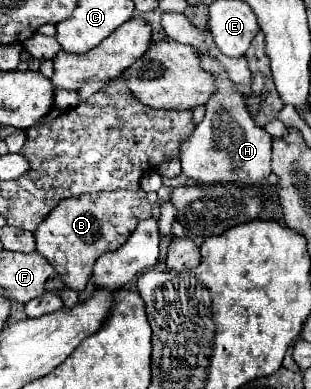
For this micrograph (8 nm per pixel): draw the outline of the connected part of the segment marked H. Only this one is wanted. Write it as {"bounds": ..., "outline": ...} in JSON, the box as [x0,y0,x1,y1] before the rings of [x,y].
{"bounds":[179,48,271,184],"outline":[[[195,48],[197,56],[201,58],[203,70],[207,70],[213,78],[215,78],[215,92],[211,94],[211,100],[205,102],[207,114],[205,120],[191,132],[191,136],[179,146],[181,152],[181,170],[187,178],[195,180],[197,184],[227,184],[227,182],[239,182],[239,184],[267,184],[267,176],[271,174],[271,136],[259,128],[253,118],[247,112],[245,106],[245,94],[239,92],[235,88],[235,84],[229,80],[227,72],[223,70],[223,66],[217,62],[217,58],[203,50],[203,48]]]}

